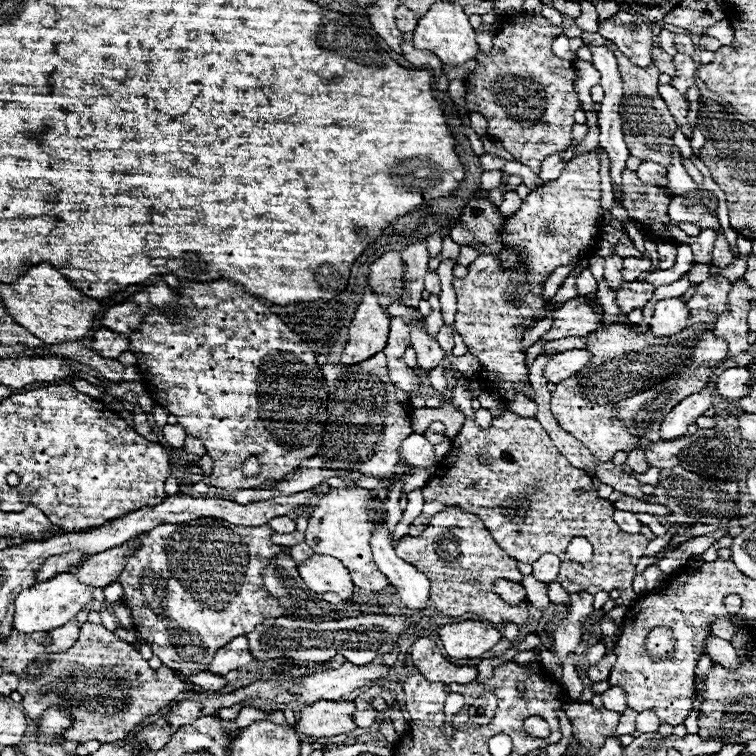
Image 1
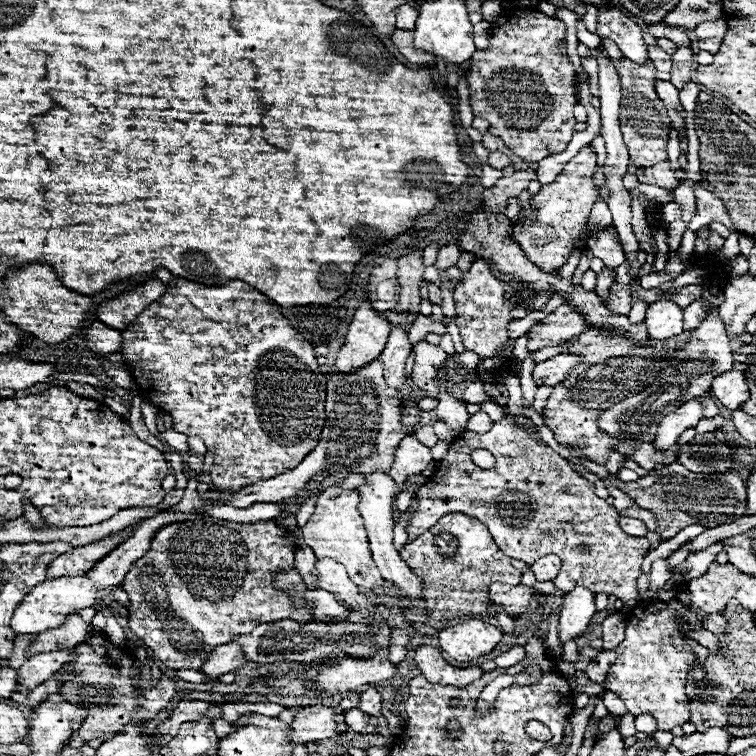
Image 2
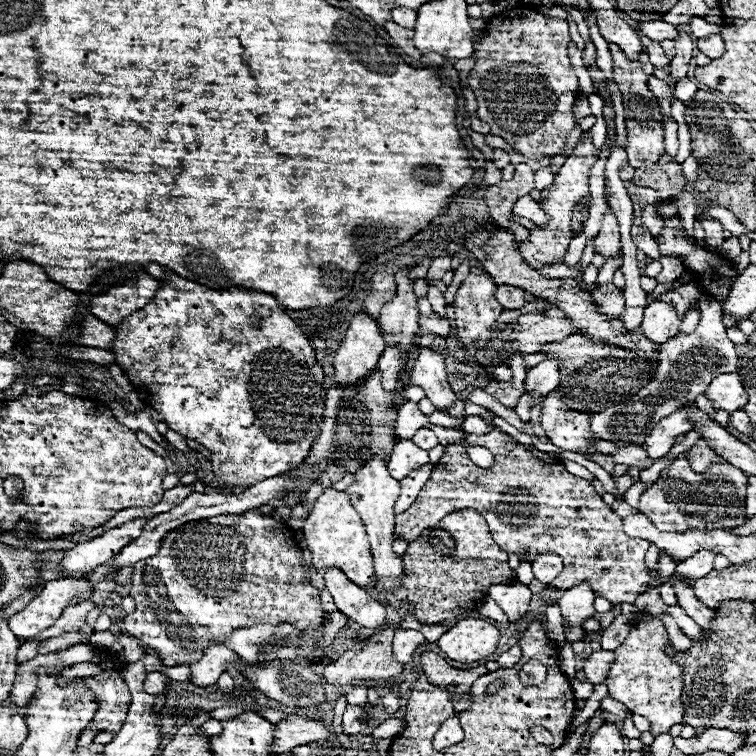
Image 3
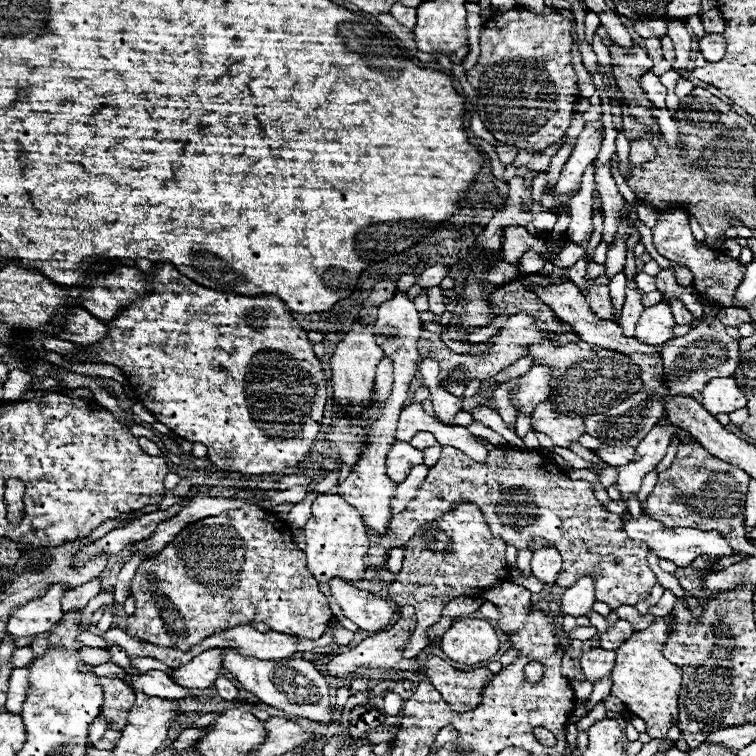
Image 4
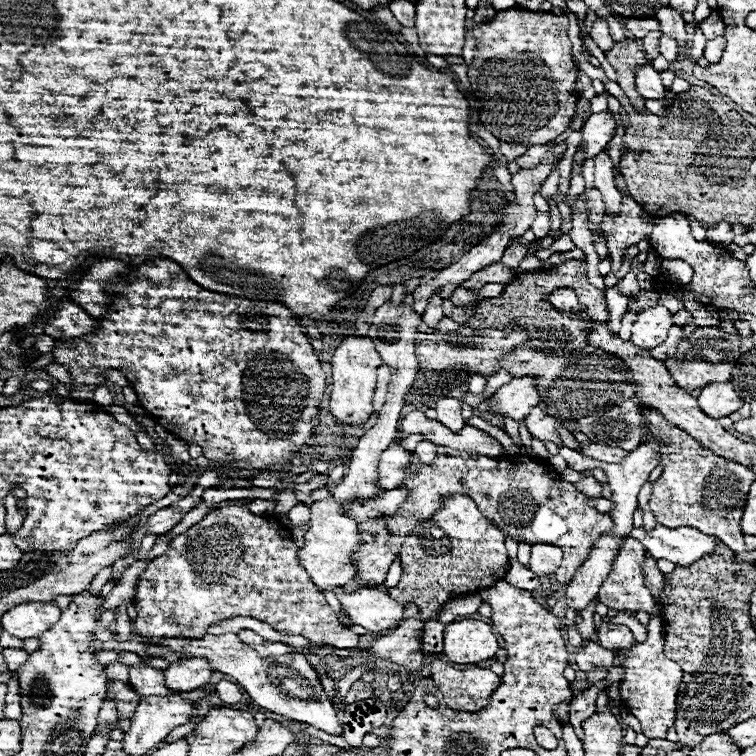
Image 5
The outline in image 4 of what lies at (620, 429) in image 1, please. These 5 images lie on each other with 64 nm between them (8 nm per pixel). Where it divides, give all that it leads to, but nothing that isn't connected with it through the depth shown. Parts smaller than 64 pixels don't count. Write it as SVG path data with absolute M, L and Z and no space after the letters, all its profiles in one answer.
M550 400L540 402L532 412L532 428L548 434L554 446L568 448L572 442L578 442L586 434L584 418L570 412L558 412Z

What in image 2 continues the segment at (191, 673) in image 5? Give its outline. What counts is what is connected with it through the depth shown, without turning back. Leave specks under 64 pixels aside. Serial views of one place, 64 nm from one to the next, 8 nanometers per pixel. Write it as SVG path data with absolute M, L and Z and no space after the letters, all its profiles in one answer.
M228 642L222 644L220 648L216 648L216 652L212 652L212 656L206 660L202 672L210 678L220 678L226 672L234 672L238 668L242 668L248 662L246 654L242 652L238 642Z

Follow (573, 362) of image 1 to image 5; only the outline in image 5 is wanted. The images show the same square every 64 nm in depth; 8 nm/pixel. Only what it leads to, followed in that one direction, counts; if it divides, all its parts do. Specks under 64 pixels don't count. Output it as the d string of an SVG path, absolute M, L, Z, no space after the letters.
M520 376L504 384L496 394L492 396L488 410L498 414L508 414L516 422L524 420L528 412L540 402L536 376Z

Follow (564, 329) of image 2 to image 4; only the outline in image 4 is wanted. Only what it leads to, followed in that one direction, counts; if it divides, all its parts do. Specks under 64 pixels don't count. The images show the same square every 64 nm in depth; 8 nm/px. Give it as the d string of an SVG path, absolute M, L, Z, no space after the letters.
M518 314L518 316L512 316L512 318L508 320L508 324L502 328L500 334L496 334L496 336L490 338L492 348L490 348L488 352L484 352L482 356L456 354L456 352L452 352L434 332L428 332L428 330L424 330L424 334L422 334L422 338L420 338L418 352L422 354L422 358L424 358L424 356L432 356L432 358L440 360L444 384L448 386L448 390L450 390L454 396L462 398L462 396L464 396L464 388L468 386L470 380L476 380L476 378L478 378L478 380L486 380L486 378L490 378L490 376L496 376L500 370L508 368L508 366L514 364L518 358L522 358L522 356L530 350L530 346L532 346L534 342L542 342L542 340L552 338L552 336L556 336L556 332L542 332L542 330L536 328L536 318L534 318L534 316L530 316L530 314Z

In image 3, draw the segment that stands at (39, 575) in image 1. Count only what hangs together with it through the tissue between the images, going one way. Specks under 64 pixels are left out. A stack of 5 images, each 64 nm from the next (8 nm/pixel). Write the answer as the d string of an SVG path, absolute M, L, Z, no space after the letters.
M138 518L122 524L120 528L108 530L104 536L98 536L90 542L74 546L72 550L66 550L62 562L58 564L60 572L64 576L78 576L82 572L86 574L94 570L100 564L106 564L120 548L124 548L124 544L128 544L128 540L134 540L136 536L140 536L142 526L144 526L144 520Z

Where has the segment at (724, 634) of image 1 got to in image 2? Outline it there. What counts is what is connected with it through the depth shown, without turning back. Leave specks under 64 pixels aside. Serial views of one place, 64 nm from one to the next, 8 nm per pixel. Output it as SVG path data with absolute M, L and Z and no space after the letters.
M708 616L708 618L704 618L704 628L714 632L716 636L720 636L720 634L726 634L728 624L726 624L724 616Z

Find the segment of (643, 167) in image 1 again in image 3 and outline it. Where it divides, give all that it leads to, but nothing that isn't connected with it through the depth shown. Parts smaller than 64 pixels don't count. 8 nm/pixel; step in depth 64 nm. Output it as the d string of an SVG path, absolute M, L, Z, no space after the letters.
M664 154L656 164L646 168L636 168L634 184L654 188L664 200L670 200L670 198L676 198L678 192L682 192L682 188L686 186L686 180L682 176L680 164L668 154Z

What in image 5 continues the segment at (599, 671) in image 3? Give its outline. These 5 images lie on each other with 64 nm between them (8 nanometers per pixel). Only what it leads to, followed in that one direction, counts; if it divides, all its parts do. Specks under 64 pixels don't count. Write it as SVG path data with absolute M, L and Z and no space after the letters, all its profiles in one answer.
M590 642L588 646L582 646L576 652L576 664L580 666L582 672L592 672L594 668L612 670L612 662L614 662L614 652L602 648L596 642Z

